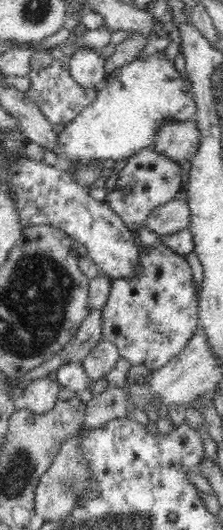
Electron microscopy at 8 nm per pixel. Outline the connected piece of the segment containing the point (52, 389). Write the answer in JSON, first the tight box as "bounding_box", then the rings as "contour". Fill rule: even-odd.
{"bounding_box":[21,378,60,414],"contour":[[[37,378],[29,382],[21,396],[21,406],[36,414],[49,413],[57,405],[60,384],[49,378]]]}

